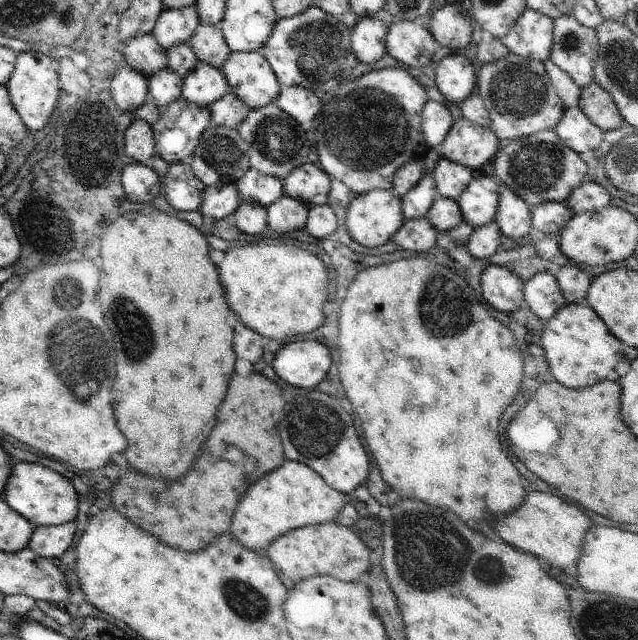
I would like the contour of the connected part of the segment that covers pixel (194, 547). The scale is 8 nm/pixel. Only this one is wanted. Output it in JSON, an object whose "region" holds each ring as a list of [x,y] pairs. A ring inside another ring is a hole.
{"region":[[[252,373],[250,377],[234,375],[228,395],[220,405],[216,427],[206,445],[200,449],[194,471],[178,483],[148,479],[146,475],[130,471],[114,487],[110,508],[120,511],[168,547],[192,553],[206,549],[229,531],[244,491],[286,461],[278,439],[284,405],[286,401],[282,397],[282,389],[262,373]]]}

